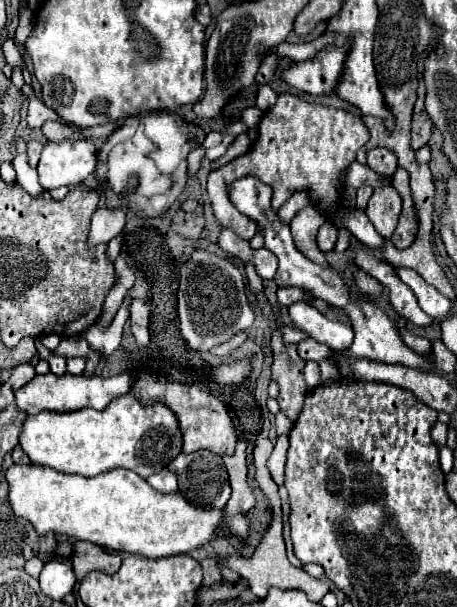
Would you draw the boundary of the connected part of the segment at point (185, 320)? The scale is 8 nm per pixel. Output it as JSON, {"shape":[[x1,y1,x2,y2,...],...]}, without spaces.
{"shape":[[195,250,181,266,177,300,181,336,195,352,209,352,211,348,231,340,237,332,247,332,255,318,247,302,241,272,227,258,209,254,205,250]]}

